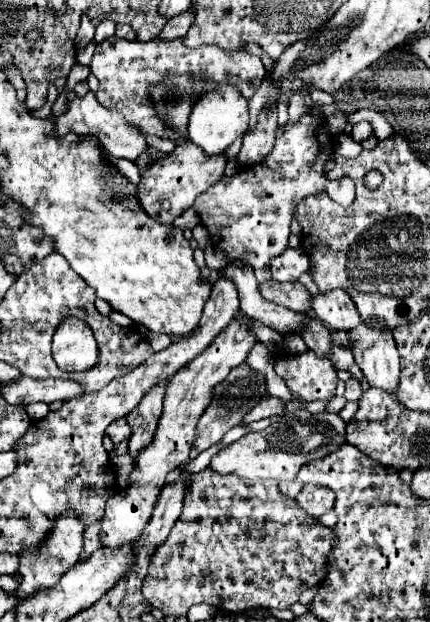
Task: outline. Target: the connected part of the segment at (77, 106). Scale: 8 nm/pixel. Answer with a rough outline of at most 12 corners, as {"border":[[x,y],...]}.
{"border":[[93,92],[69,102],[55,136],[93,134],[115,156],[135,162],[149,144]]}

